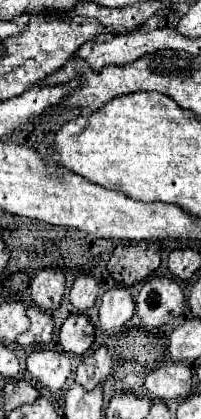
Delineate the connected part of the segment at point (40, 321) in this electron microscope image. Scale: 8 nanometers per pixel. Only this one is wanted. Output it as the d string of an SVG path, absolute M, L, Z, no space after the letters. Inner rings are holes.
M29 308L27 310L27 316L29 316L29 322L31 326L27 328L27 332L23 332L19 336L19 346L27 348L27 346L35 346L35 348L41 348L45 344L51 342L51 336L53 336L53 320L47 312L43 310L37 310L37 308Z

